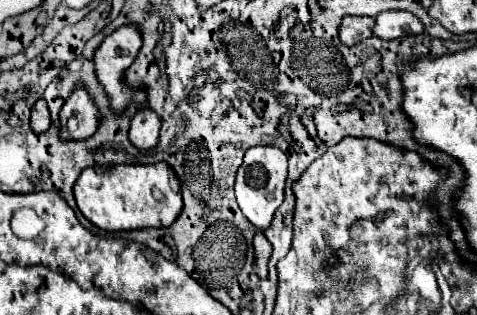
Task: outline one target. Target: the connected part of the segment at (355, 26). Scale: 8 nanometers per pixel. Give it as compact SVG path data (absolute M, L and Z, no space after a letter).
M344 16L340 26L340 40L346 46L354 46L372 36L374 18L368 16Z

